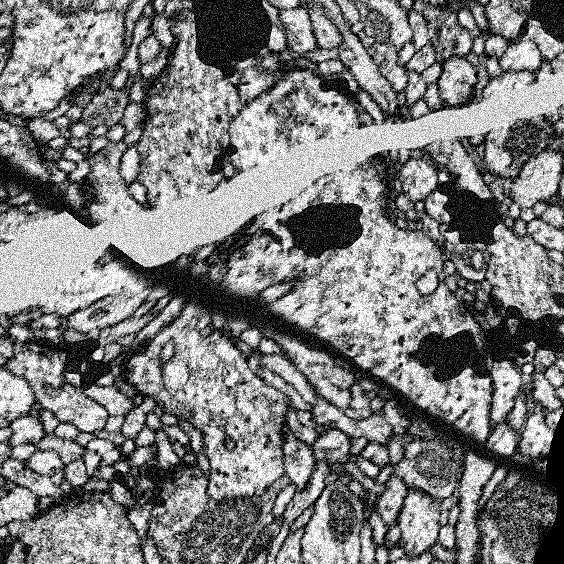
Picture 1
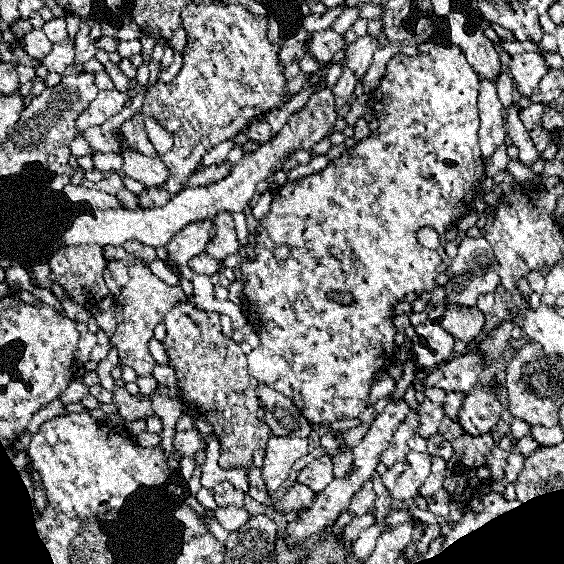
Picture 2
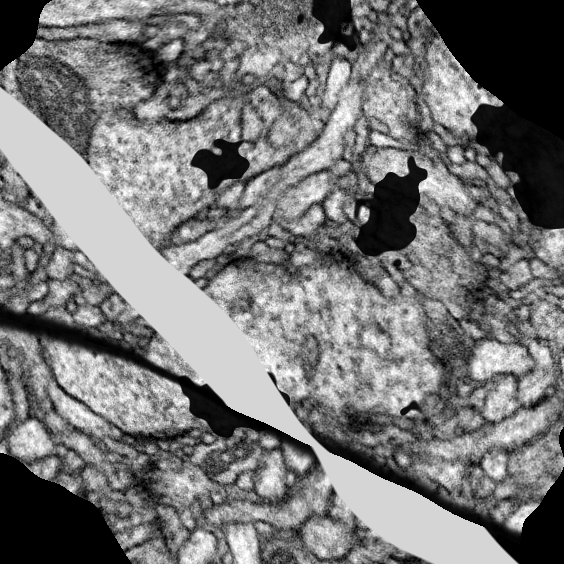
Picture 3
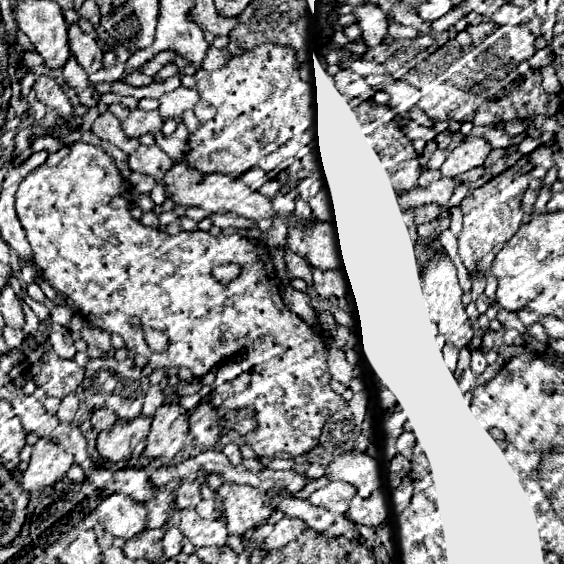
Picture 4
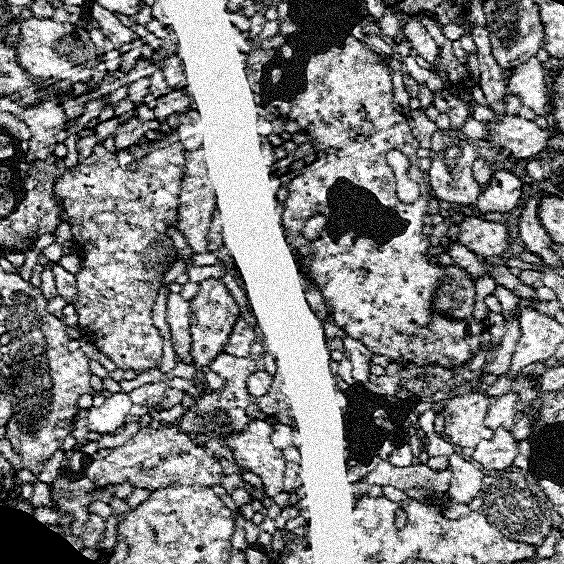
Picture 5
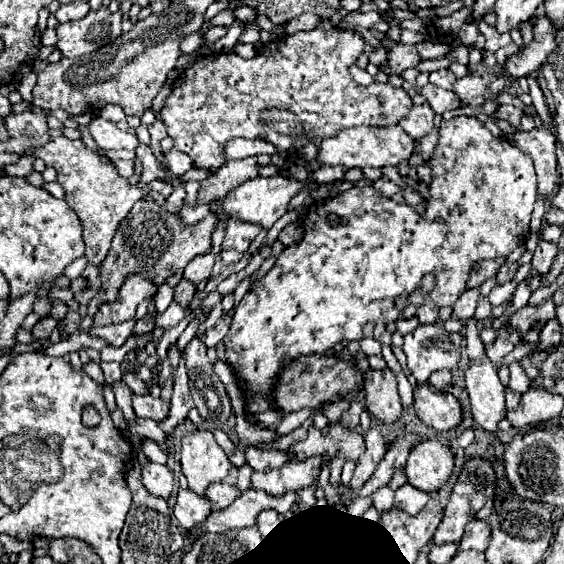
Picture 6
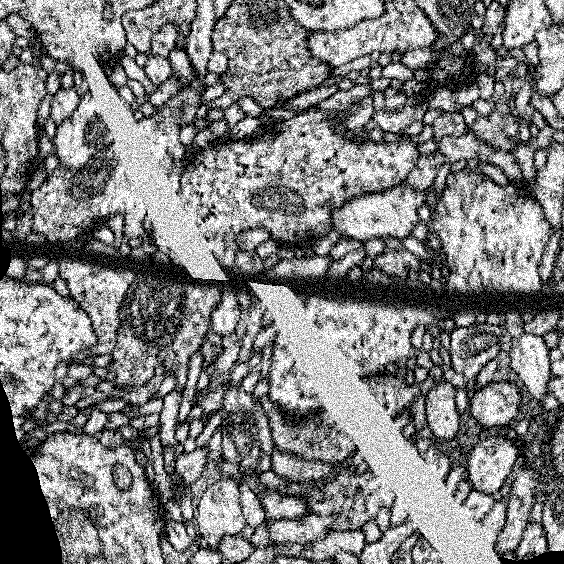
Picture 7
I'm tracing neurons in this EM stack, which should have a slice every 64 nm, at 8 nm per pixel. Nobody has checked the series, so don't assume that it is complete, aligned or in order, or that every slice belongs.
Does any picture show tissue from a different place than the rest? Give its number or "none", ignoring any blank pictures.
none

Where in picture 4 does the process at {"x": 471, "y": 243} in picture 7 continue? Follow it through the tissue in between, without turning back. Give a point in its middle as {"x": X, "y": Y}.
{"x": 269, "y": 357}

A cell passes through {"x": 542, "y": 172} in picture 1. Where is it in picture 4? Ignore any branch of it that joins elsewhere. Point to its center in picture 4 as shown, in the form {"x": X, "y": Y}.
{"x": 48, "y": 465}

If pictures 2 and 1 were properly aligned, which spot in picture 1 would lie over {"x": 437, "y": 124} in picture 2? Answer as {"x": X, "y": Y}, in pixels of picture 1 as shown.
{"x": 447, "y": 392}

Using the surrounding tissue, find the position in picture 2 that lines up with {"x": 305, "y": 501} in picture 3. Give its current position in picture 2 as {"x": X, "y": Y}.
{"x": 467, "y": 371}

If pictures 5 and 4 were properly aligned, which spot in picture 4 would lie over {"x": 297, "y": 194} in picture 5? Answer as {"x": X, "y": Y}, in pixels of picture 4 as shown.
{"x": 203, "y": 242}

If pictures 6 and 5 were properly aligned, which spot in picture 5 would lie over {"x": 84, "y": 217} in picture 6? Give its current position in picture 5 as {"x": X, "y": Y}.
{"x": 179, "y": 478}

